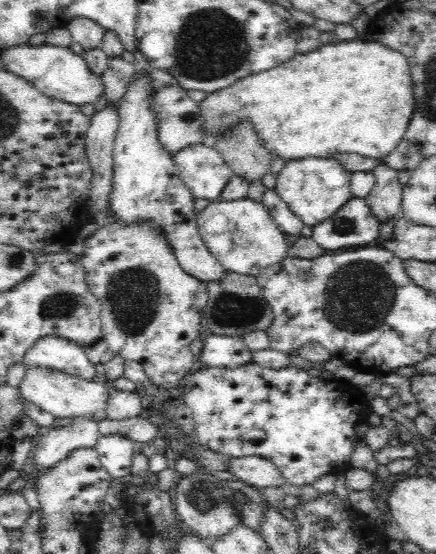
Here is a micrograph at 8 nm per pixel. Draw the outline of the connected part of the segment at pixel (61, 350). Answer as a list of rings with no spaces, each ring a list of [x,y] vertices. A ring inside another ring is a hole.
[[[56,335],[38,338],[22,356],[25,368],[46,367],[66,374],[93,379],[97,376],[95,365],[89,361],[84,347]]]

